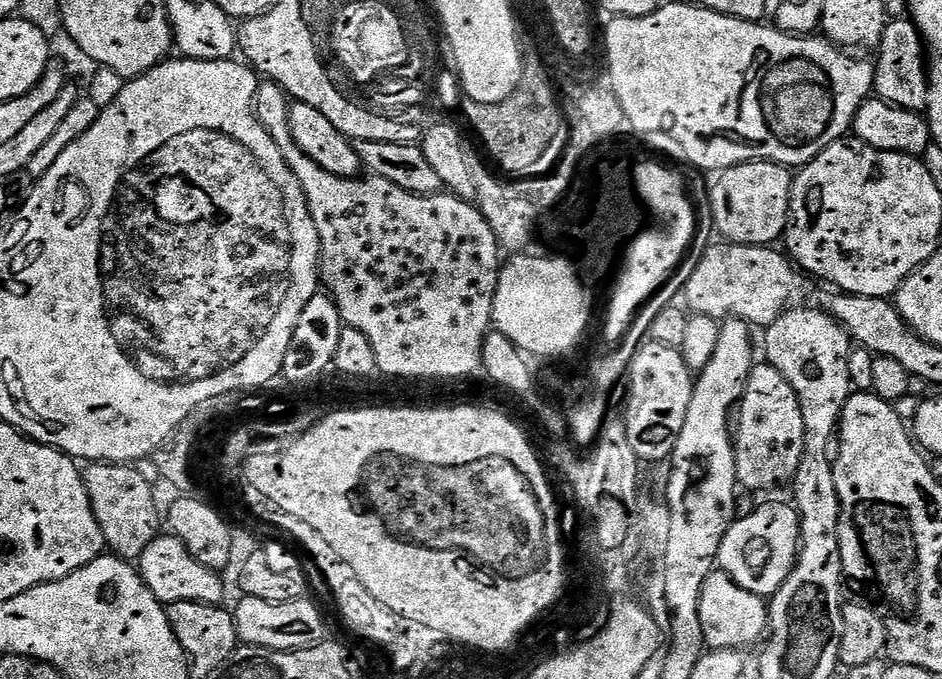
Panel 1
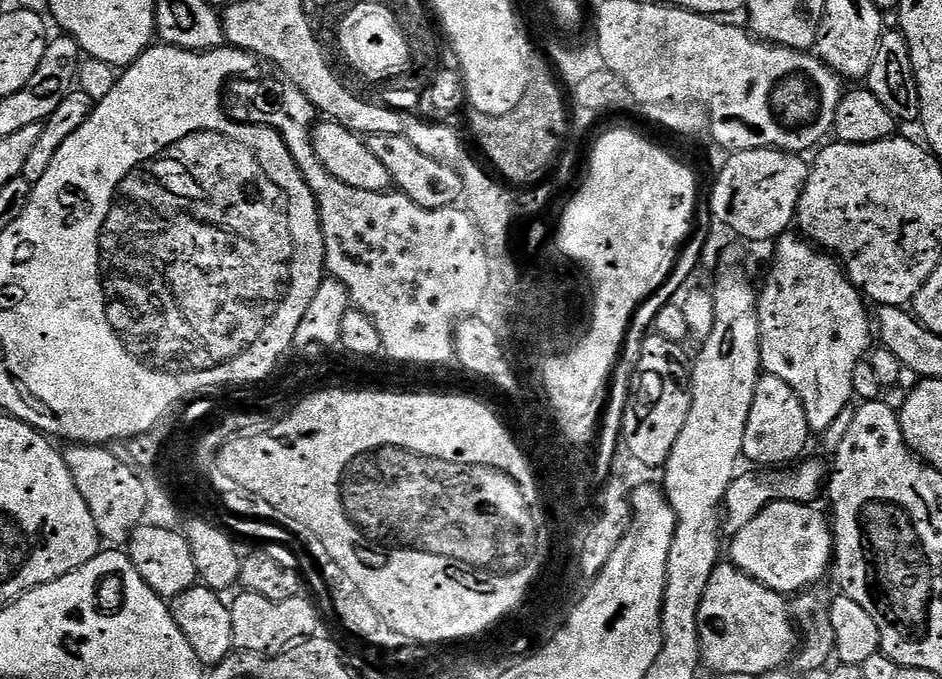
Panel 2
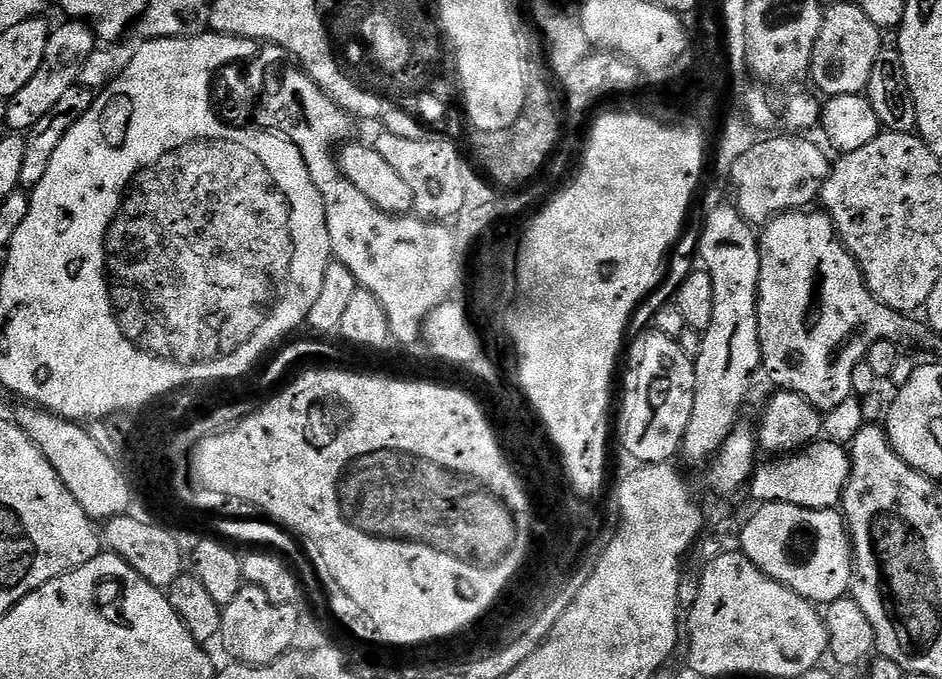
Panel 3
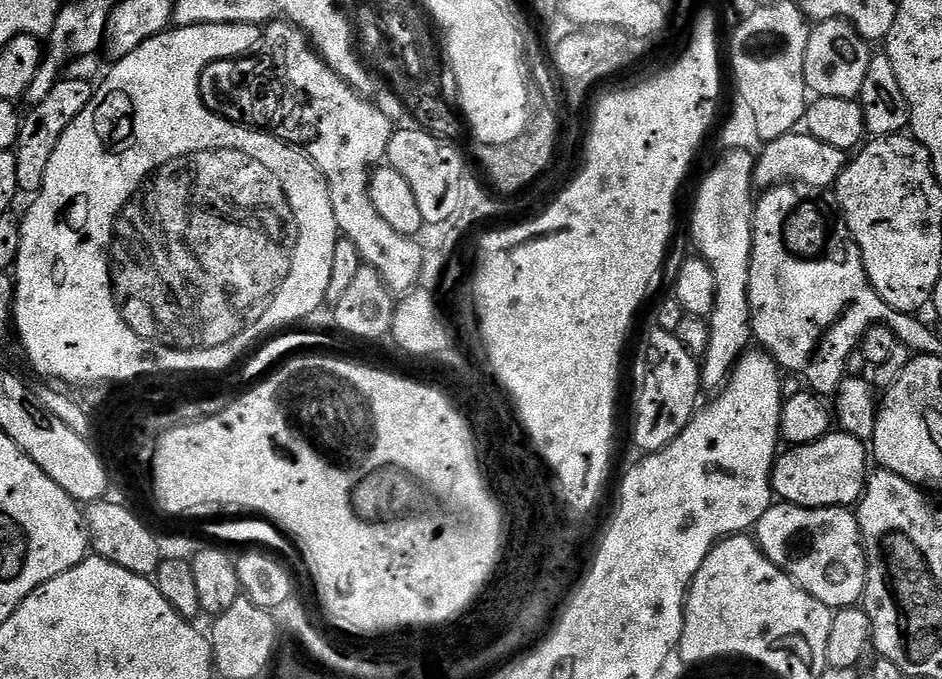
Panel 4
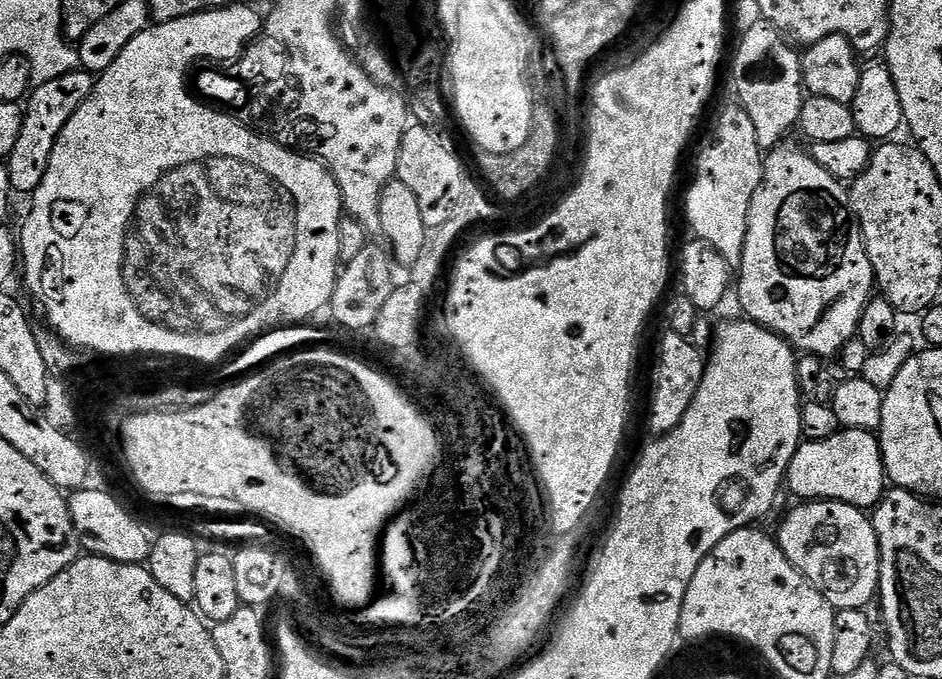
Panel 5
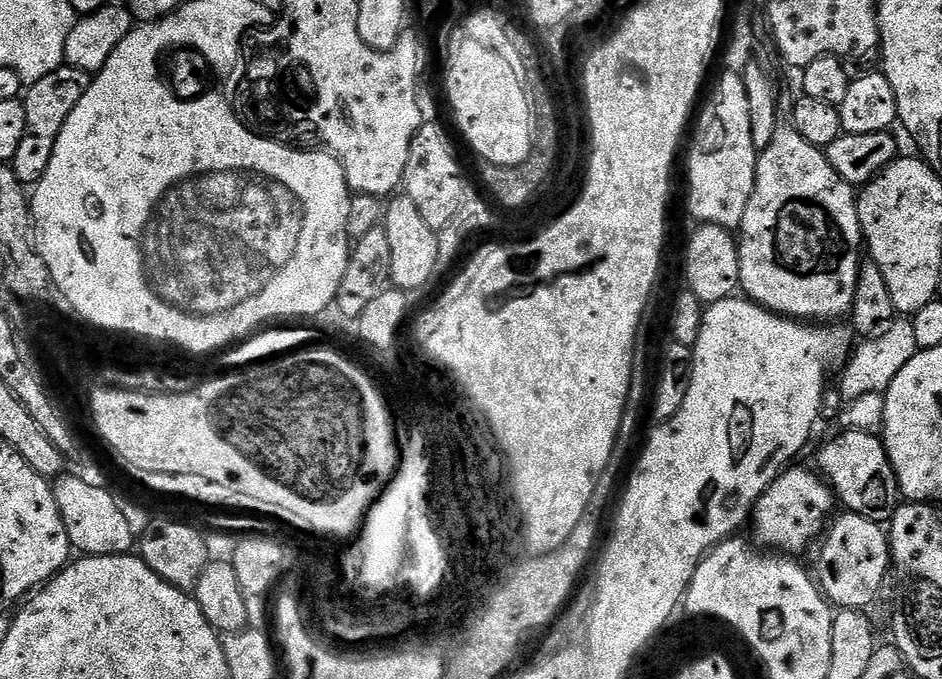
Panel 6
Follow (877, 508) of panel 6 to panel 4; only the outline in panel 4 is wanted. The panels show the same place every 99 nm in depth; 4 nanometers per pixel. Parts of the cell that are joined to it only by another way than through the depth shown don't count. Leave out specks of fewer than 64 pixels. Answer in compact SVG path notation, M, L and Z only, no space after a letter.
M836 430L816 443L797 445L794 449L788 450L788 453L786 452L777 457L776 465L772 470L773 493L781 501L800 505L803 508L850 508L859 503L870 472L868 448L862 440L854 438L843 430Z

